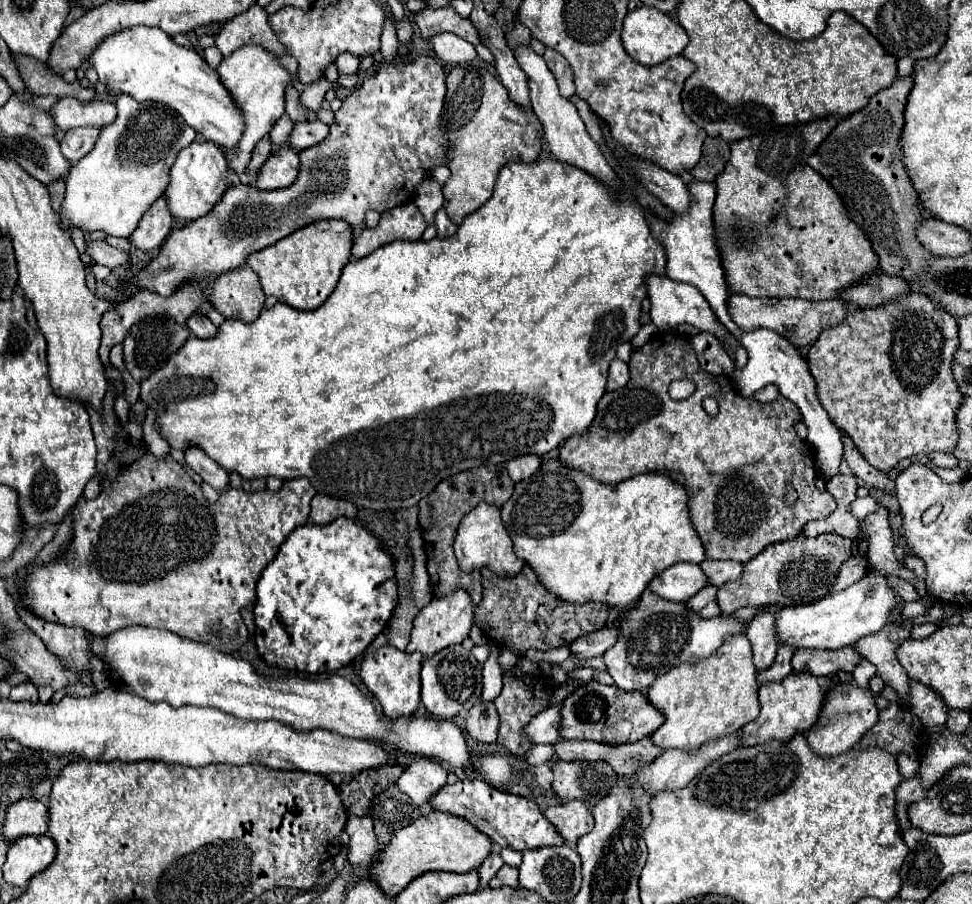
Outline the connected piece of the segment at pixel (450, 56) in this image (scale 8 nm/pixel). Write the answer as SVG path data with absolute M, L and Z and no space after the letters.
M439 33L431 39L431 43L433 43L435 59L441 63L447 63L451 67L465 65L477 57L475 47L469 41L461 39L459 35L453 35L453 33Z

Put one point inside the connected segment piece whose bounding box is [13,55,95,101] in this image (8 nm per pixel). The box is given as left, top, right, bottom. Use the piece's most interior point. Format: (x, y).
(39, 79)

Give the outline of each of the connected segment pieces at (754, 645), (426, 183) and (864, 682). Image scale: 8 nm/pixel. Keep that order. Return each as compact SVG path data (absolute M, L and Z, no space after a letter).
M763 611L761 615L757 615L747 629L747 637L751 641L751 649L753 649L753 663L757 671L765 671L767 667L771 667L775 653L777 653L777 641L773 637L773 613L771 611Z
M423 179L421 185L415 187L415 205L425 217L427 225L435 225L435 213L443 207L441 185L433 179Z
M861 659L859 661L859 665L855 667L855 671L853 671L853 679L855 679L855 683L861 687L861 689L869 689L869 679L875 675L875 665L871 665L869 661L865 661L865 659Z

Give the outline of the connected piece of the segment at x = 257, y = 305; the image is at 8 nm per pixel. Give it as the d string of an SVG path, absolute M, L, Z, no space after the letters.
M241 267L217 277L213 285L205 289L205 297L209 297L209 303L225 319L241 319L245 323L259 317L265 301L259 277L249 267Z

